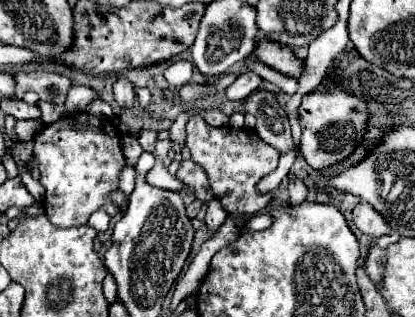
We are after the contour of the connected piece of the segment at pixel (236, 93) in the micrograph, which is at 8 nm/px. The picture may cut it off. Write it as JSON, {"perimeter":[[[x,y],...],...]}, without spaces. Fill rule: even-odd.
{"perimeter":[[[249,71],[249,73],[239,75],[239,77],[225,89],[225,95],[227,95],[227,99],[231,99],[231,101],[241,101],[241,99],[247,97],[249,93],[253,93],[259,85],[261,85],[261,77],[255,75],[253,71]]]}

